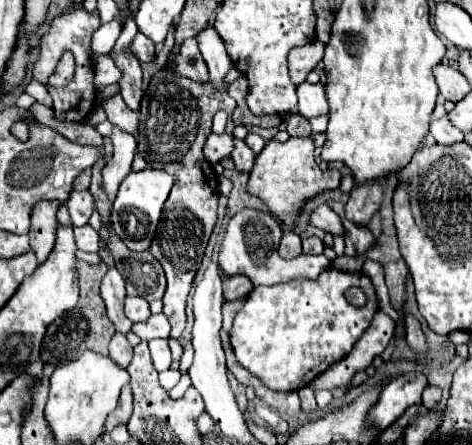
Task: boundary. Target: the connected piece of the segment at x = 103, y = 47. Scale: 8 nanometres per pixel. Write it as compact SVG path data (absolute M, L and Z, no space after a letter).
M114 19L112 23L106 23L106 25L100 25L100 29L94 33L94 39L92 39L92 57L100 57L100 55L108 55L120 35L122 27L120 23Z

